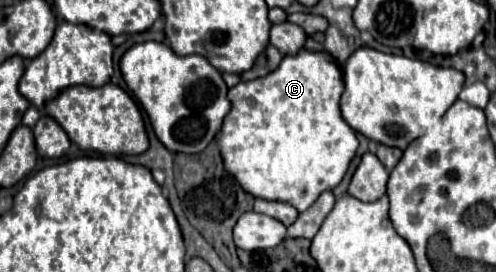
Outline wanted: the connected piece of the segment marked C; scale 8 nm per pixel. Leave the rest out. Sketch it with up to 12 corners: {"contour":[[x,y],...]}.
{"contour":[[328,51],[238,83],[216,140],[252,197],[306,211],[358,149]]}

